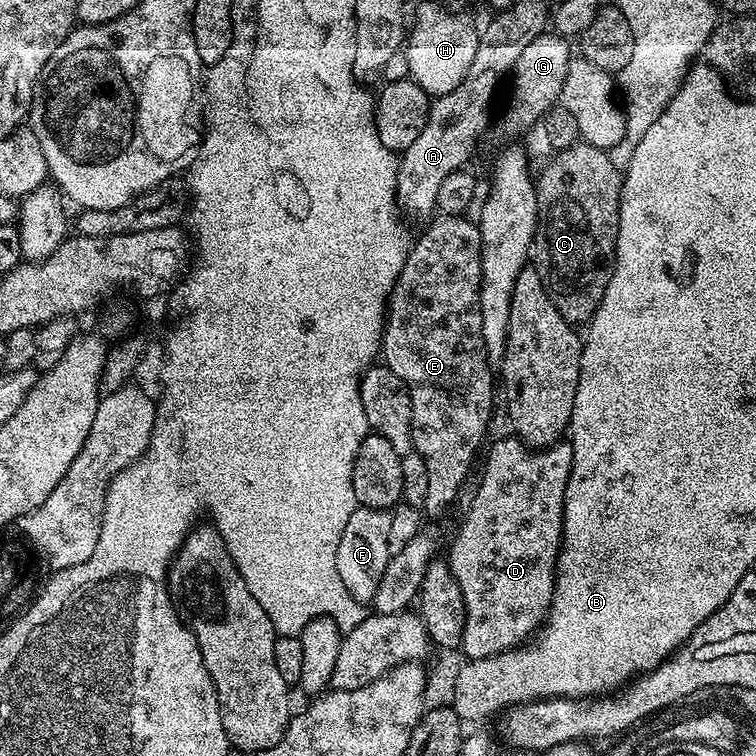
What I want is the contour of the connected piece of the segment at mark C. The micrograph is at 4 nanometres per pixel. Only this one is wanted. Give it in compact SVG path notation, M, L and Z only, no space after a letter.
M577 142L569 146L569 148L557 151L553 156L552 164L546 165L541 172L538 172L538 179L536 180L538 220L536 222L536 238L534 241L534 260L540 269L540 275L544 285L548 288L548 296L562 314L562 318L566 318L568 323L573 326L584 326L591 321L592 315L598 310L598 306L606 294L606 286L610 286L610 278L614 274L618 230L620 229L620 191L624 188L624 178L621 169L616 169L617 161L605 149L594 146L593 144Z

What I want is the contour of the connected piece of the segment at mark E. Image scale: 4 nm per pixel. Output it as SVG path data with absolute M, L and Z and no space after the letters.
M437 215L431 221L433 224L417 240L415 237L390 293L384 318L382 360L384 356L383 363L408 387L412 403L412 447L422 462L426 462L426 471L430 473L423 511L432 516L442 515L459 494L468 467L492 420L494 368L488 362L486 342L482 338L480 305L482 238L479 227L468 219L467 215Z

